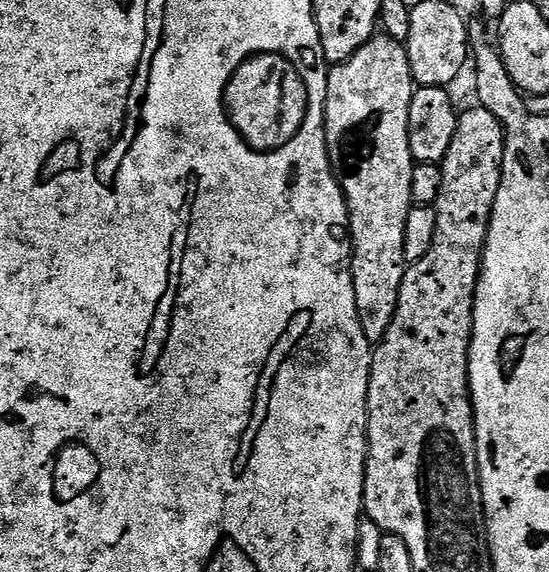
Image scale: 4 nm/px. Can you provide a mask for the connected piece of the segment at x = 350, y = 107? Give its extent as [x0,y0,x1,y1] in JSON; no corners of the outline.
[322,35,414,343]

